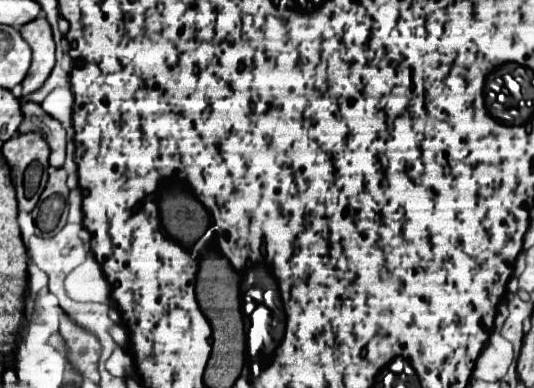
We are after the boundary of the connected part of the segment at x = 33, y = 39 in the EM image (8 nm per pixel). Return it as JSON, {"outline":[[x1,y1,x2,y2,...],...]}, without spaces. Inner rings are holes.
{"outline":[[37,17,21,27,21,37,33,49,33,61,27,77,23,79,23,95,37,91,43,81,49,77,55,65,55,41,51,33,51,25,45,17]]}

